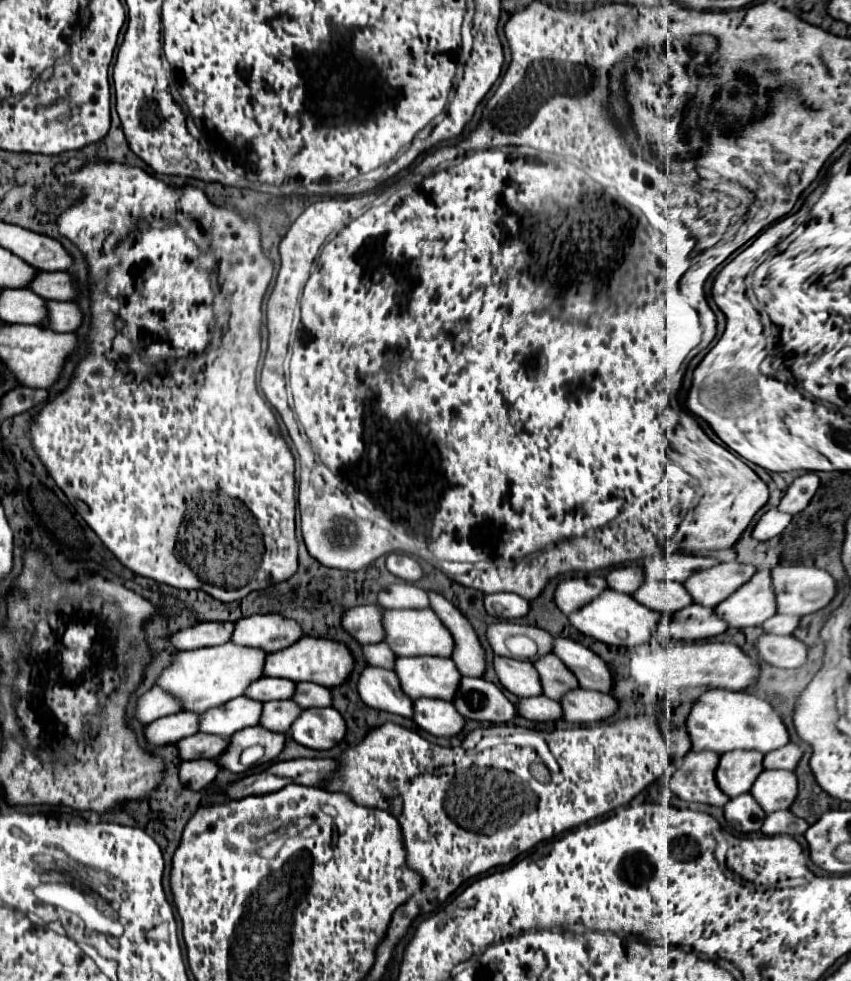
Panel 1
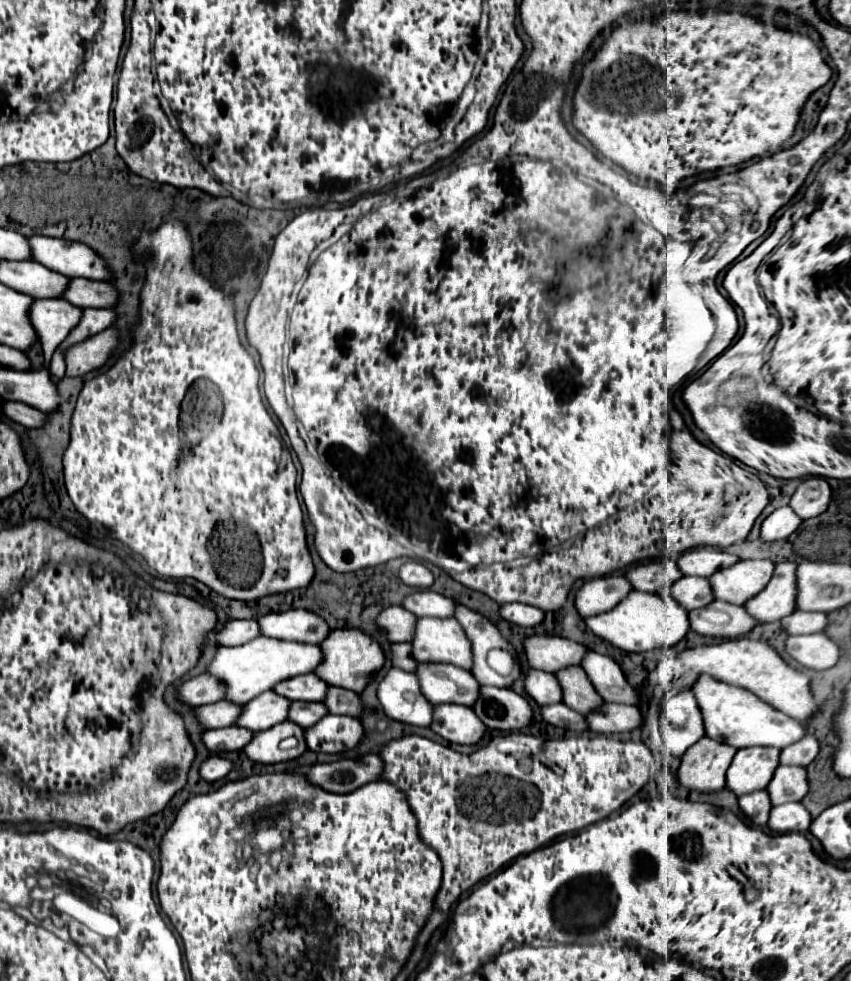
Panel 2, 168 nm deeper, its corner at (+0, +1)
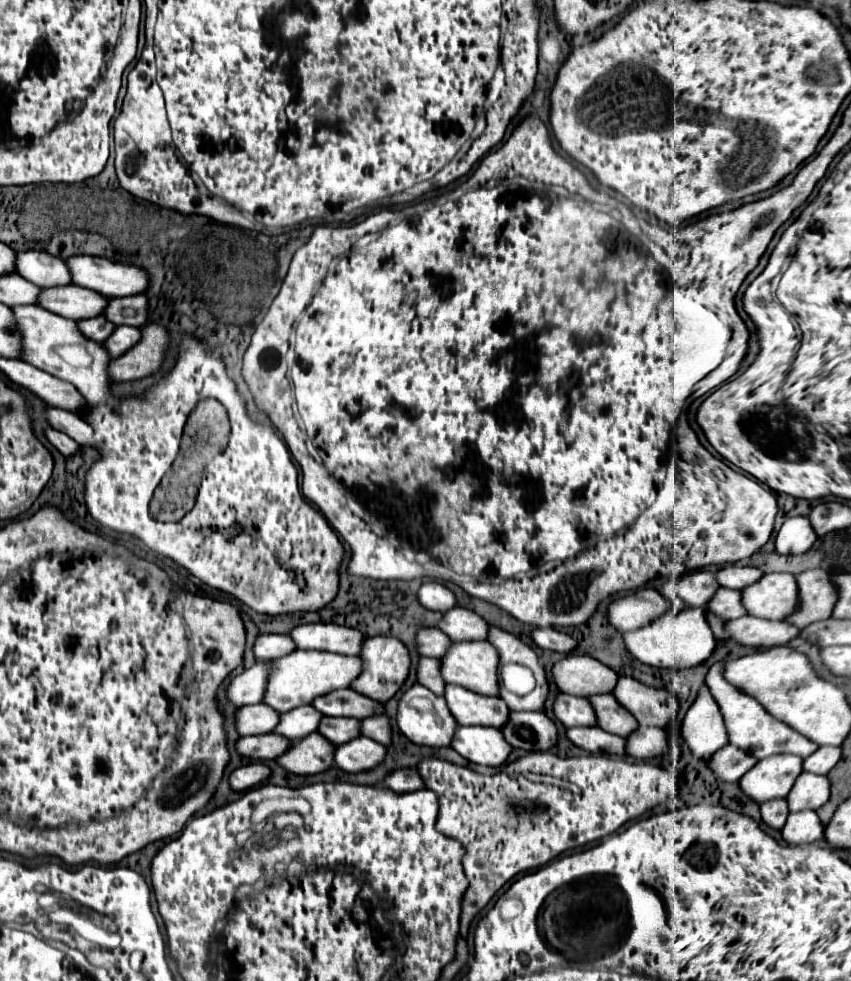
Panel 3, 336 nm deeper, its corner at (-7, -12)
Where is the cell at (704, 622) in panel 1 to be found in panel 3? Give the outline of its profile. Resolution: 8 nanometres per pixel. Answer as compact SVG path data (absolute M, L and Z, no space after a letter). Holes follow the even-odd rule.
M752 615L728 621L728 633L732 635L732 639L752 647L788 645L800 635L800 631L802 629L788 621L768 621Z

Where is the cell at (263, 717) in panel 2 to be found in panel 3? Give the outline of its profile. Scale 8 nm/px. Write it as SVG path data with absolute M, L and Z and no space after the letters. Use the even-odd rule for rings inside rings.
M312 705L292 709L288 713L282 713L282 719L280 719L278 727L274 729L274 733L280 733L280 735L288 737L290 741L298 741L304 735L318 731L322 717L324 715L320 715L320 711L316 711Z

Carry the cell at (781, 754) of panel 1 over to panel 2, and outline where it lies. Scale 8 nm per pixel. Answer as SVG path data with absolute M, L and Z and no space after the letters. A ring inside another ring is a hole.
M805 736L799 742L787 746L781 750L781 758L779 764L789 764L789 766L809 766L813 762L813 758L819 752L819 744L815 736Z

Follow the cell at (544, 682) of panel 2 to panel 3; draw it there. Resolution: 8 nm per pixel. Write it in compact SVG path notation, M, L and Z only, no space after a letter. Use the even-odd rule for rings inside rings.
M560 693L554 703L554 713L566 727L594 727L596 725L596 715L592 711L592 705L588 703L588 699L582 699L582 697Z

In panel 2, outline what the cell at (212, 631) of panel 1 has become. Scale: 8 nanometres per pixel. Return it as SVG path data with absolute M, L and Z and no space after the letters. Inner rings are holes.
M229 620L219 632L215 632L215 642L219 646L239 646L257 636L259 626L255 620Z

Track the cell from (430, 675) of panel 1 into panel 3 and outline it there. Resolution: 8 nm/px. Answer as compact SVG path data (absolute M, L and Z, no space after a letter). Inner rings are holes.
M446 685L446 701L458 725L484 725L500 729L508 723L508 705L500 697L484 697L460 685Z

